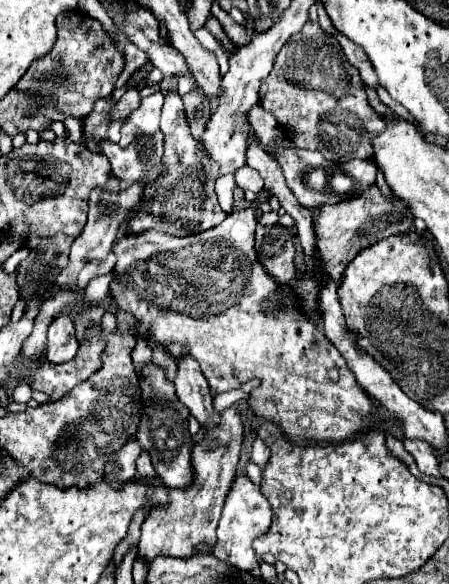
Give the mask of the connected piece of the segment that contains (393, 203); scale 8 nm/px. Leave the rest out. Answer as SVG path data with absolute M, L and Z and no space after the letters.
M370 186L362 196L352 200L342 200L334 206L324 204L314 218L314 234L316 234L316 258L320 262L322 272L340 284L346 266L356 258L358 252L384 240L394 234L408 232L414 224L410 210L398 198L382 198L378 186Z

